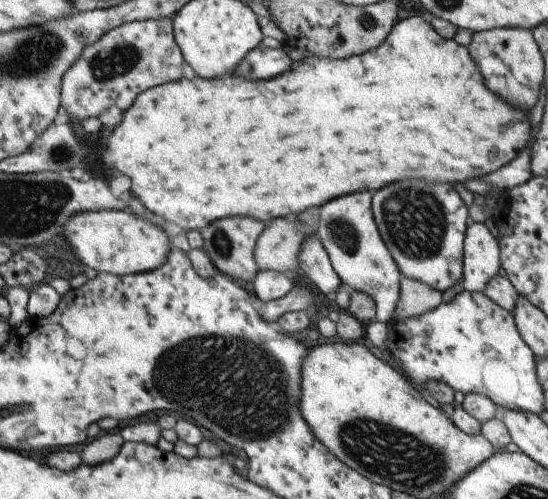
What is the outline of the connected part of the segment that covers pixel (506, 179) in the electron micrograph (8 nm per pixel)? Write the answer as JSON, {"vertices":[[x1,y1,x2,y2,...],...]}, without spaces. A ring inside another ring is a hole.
{"vertices":[[526,146,524,149,520,149,516,153,516,157,507,166,500,167,500,169,496,169,496,171,480,177,479,180,490,183,504,191,524,183,532,176,531,169,529,168,530,148,530,146]]}

